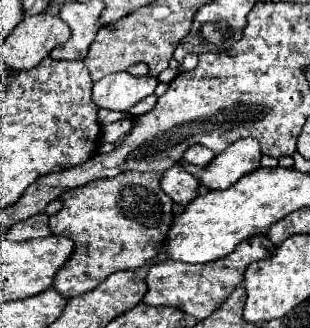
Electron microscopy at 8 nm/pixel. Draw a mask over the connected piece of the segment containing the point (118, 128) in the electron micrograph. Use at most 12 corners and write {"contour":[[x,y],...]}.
{"contour":[[129,120],[103,126],[101,142],[117,142],[131,130]]}

